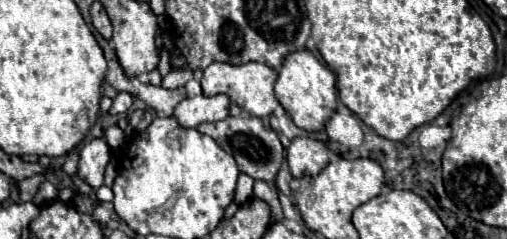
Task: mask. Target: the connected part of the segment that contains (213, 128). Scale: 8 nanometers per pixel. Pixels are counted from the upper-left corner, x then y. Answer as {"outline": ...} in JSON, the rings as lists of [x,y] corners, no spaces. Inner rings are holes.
{"outline":[[[229,115],[227,119],[217,121],[217,123],[201,123],[197,127],[197,131],[213,137],[227,153],[231,153],[239,165],[239,171],[247,173],[253,179],[263,179],[271,185],[275,183],[275,177],[277,177],[281,163],[283,163],[283,145],[279,141],[279,137],[263,125],[261,119],[251,117],[251,115],[243,115],[243,117]]]}

